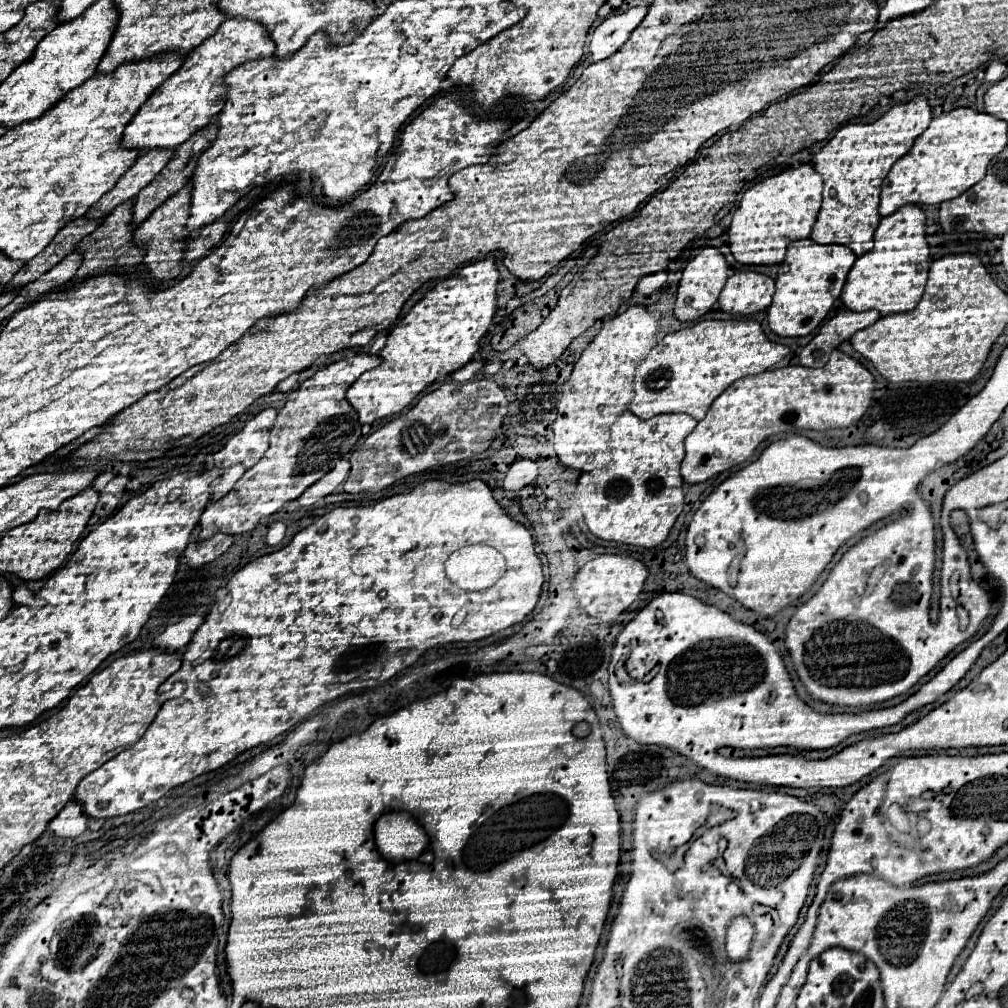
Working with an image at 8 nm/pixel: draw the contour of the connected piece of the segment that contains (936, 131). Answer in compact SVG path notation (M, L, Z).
M955 108L935 116L929 128L915 140L913 148L895 162L881 188L879 214L889 216L905 204L941 204L975 186L987 164L1007 146L1007 122L971 108Z

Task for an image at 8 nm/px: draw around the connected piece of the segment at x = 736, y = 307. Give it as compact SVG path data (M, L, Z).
M735 270L721 290L719 306L727 314L747 316L767 310L773 294L775 282L769 276L751 270Z

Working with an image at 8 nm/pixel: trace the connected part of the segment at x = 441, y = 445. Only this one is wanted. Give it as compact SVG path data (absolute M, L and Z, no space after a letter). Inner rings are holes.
M481 378L471 382L445 382L439 390L425 394L409 412L399 414L369 434L359 448L351 452L351 472L343 488L349 494L379 492L413 474L435 470L459 460L485 452L497 436L507 414L503 388L493 380Z

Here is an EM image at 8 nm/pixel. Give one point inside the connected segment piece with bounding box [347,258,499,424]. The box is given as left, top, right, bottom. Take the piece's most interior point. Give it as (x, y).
(441, 333)

